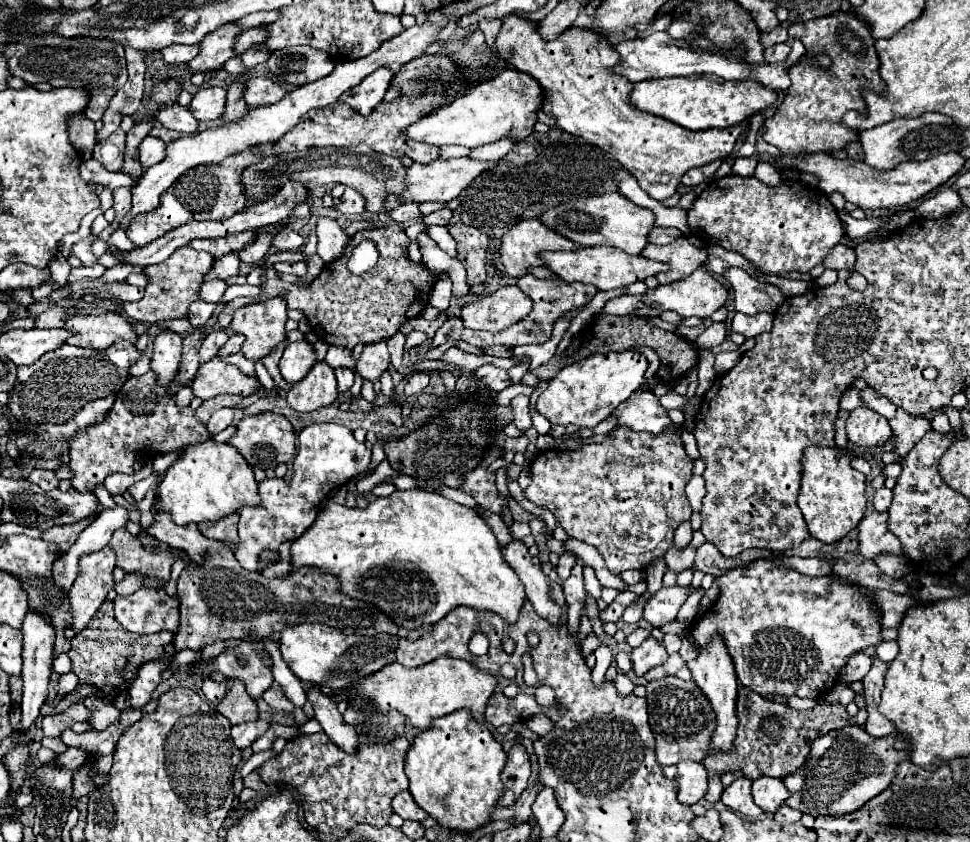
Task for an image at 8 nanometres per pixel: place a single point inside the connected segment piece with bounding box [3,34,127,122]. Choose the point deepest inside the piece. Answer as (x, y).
(99, 65)

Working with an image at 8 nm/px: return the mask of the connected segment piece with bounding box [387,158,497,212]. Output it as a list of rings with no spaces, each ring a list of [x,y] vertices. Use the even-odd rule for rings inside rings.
[[[473,158],[455,160],[435,160],[431,164],[413,164],[407,168],[407,188],[403,196],[389,196],[387,212],[391,212],[401,202],[449,202],[457,198],[481,172],[491,172],[497,162],[479,162]]]

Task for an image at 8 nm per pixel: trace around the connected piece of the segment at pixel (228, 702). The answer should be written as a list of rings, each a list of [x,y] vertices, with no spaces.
[[[227,680],[227,694],[225,698],[217,704],[217,712],[223,714],[233,726],[251,722],[257,718],[257,704],[255,700],[247,694],[245,686],[241,680]]]

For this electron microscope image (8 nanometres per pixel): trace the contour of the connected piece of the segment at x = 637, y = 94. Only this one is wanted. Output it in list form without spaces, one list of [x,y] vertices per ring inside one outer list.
[[[702,74],[701,77],[665,77],[643,80],[643,82],[637,82],[631,92],[631,102],[639,110],[655,114],[655,116],[663,116],[693,132],[741,124],[743,120],[775,104],[775,100],[777,100],[777,94],[769,88],[763,88],[759,82],[728,81],[709,74]]]

